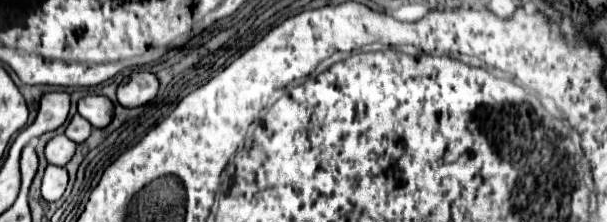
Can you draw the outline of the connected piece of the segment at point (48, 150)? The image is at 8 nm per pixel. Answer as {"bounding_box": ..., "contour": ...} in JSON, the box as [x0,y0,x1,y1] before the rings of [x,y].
{"bounding_box":[45,135,77,167],"contour":[[[55,135],[45,147],[45,157],[51,165],[61,165],[63,167],[75,155],[75,147],[77,145],[71,139],[67,139],[65,135]]]}

